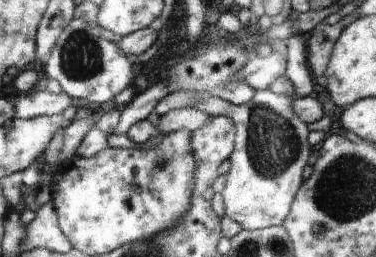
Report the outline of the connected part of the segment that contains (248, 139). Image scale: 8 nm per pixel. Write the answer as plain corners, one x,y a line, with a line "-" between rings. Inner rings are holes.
268,88
254,91
251,101
242,105
213,96
201,97
191,105
209,116
229,117
235,125
233,151
228,158
231,167
221,196
225,216
236,221
243,230
282,225
303,184
303,170
314,148
308,143
309,127
291,111
291,101

